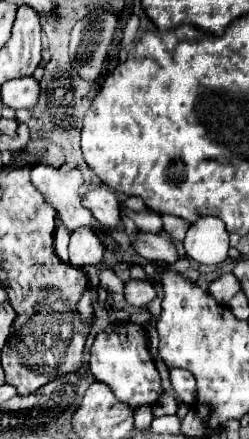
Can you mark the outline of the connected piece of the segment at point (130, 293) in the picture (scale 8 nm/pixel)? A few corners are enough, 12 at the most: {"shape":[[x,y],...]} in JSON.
{"shape":[[132,279],[124,287],[130,307],[142,309],[156,297],[148,281]]}

